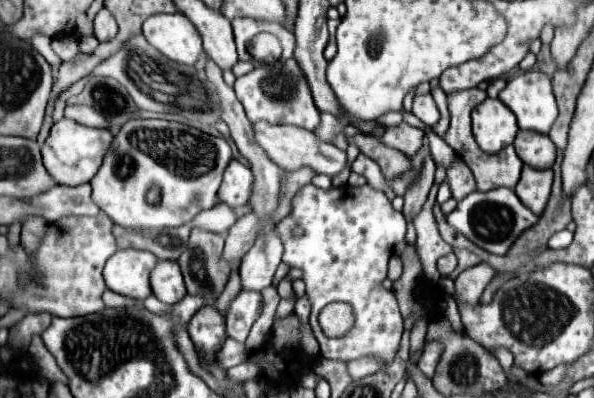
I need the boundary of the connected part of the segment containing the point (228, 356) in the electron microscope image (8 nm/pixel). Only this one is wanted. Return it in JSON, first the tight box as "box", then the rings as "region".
{"box":[215,338,249,370],"region":[[[227,338],[223,342],[223,348],[219,348],[219,352],[215,352],[215,360],[219,360],[219,368],[223,368],[223,370],[245,362],[247,356],[249,356],[249,352],[247,352],[245,344],[239,344],[237,340],[231,340],[231,338]]]}

